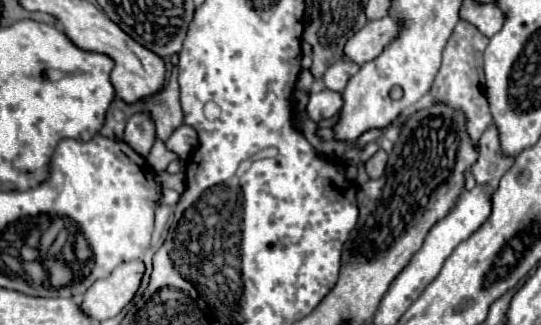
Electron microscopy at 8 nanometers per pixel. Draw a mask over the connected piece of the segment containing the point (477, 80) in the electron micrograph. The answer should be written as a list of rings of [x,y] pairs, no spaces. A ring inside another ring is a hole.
[[[460,21],[444,47],[442,67],[430,89],[430,95],[436,101],[446,101],[450,107],[458,107],[460,111],[466,113],[468,133],[472,137],[480,137],[492,121],[488,101],[486,101],[486,81],[484,81],[484,71],[482,71],[486,45],[488,45],[488,37],[484,37],[474,25]]]

